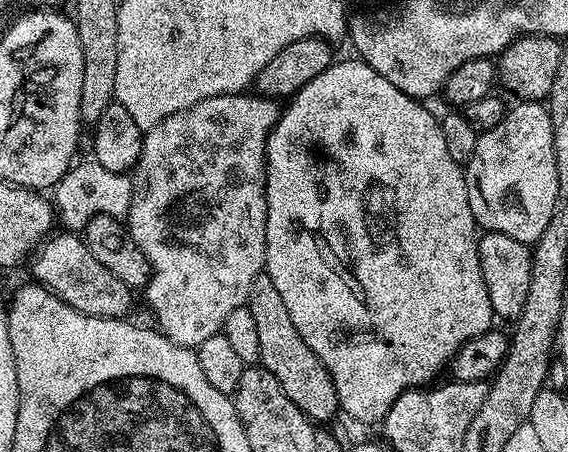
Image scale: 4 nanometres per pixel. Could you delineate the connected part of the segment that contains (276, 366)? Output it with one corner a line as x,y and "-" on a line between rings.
264,272
252,280
245,306
256,324
260,365
276,376
280,388
284,388
284,396
288,396
288,400
292,400
292,404
296,404
304,416
319,424
326,424
333,414
339,413
338,397
330,373
324,368
320,356
316,356
316,352
304,344
304,336
296,332
296,324
292,324
292,316
288,316
288,307
284,300
280,300
276,284
272,284

